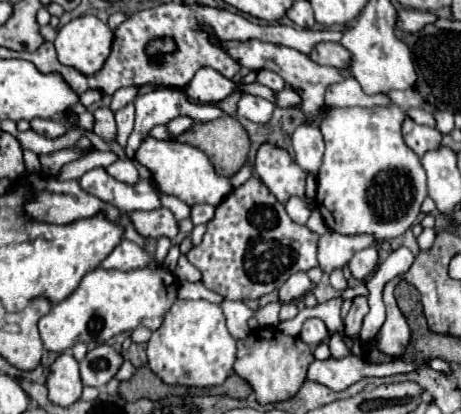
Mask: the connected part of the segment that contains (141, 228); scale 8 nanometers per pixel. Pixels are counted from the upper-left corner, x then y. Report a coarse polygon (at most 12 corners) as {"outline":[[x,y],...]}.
{"outline":[[166,207],[130,213],[144,237],[172,239],[180,231]]}

